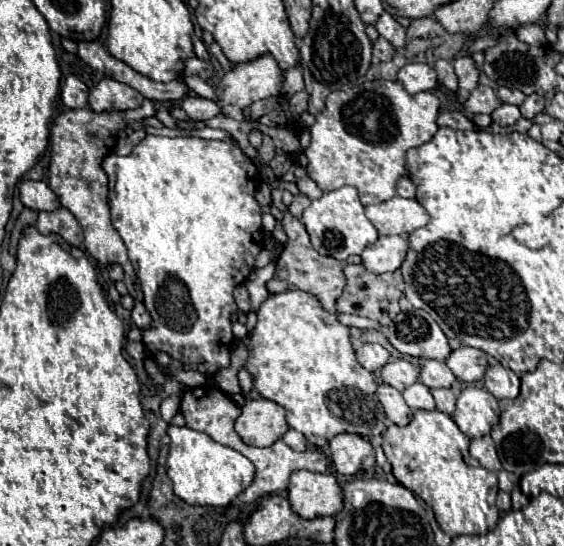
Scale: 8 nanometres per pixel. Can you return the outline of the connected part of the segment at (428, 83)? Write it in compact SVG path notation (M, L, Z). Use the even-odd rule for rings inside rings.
M407 63L399 69L397 81L405 87L407 93L415 95L421 91L431 91L437 85L437 73L431 65L425 63Z

